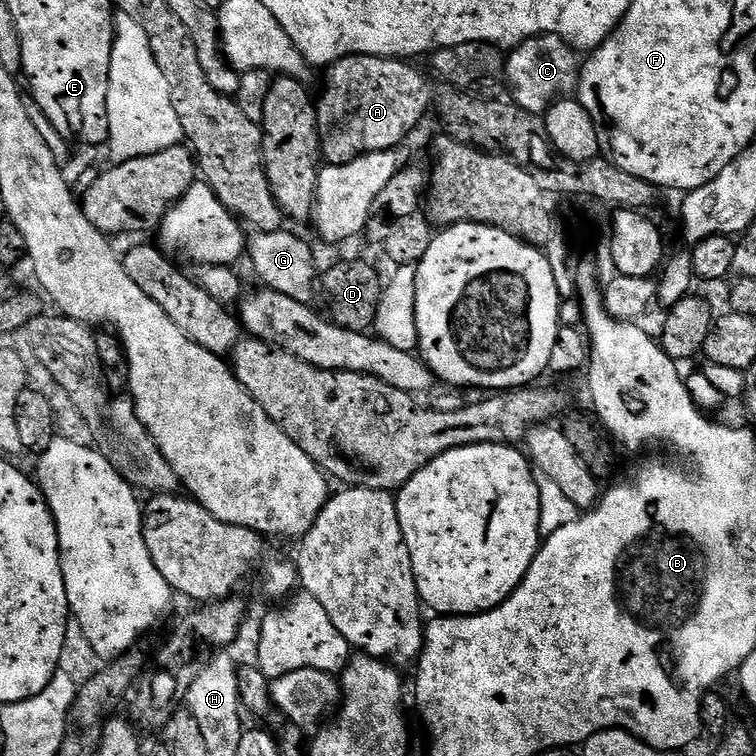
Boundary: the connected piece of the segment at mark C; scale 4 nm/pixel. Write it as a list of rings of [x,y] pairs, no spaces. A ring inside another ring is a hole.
[[[530,36],[511,49],[506,56],[506,88],[522,110],[533,114],[548,111],[555,100],[565,99],[580,83],[582,60],[577,49],[557,36]]]

